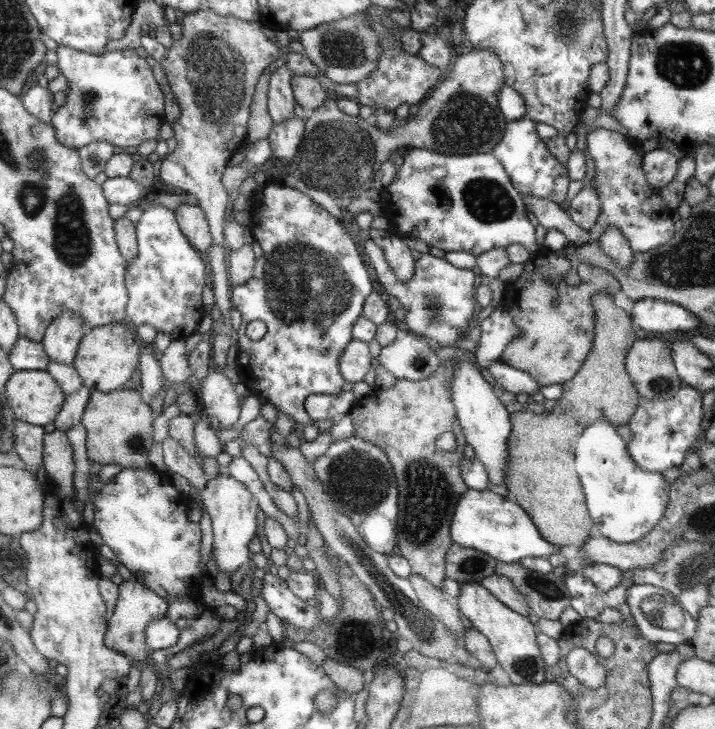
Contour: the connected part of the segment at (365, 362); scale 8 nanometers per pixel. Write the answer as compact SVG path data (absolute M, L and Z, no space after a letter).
M353 339L341 356L342 376L348 382L360 382L372 368L372 356L366 341Z

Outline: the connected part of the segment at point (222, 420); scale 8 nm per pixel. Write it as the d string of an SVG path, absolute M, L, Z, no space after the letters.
M210 369L202 380L200 393L204 410L211 427L216 430L230 430L239 420L242 396L234 390L235 384L222 370Z

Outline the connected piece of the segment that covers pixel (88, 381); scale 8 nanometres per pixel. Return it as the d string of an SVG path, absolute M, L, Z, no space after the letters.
M124 322L94 327L86 331L77 348L73 365L81 375L83 384L89 389L103 393L122 389L122 384L130 380L136 370L138 358L141 358L140 344L136 342L134 332Z

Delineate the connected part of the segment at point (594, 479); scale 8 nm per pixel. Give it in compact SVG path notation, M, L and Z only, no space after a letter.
M606 420L594 422L578 440L578 472L582 472L582 486L586 488L586 504L590 504L590 516L598 520L598 535L617 544L640 541L649 535L665 517L669 505L669 490L662 473L645 472L633 459L624 440Z

